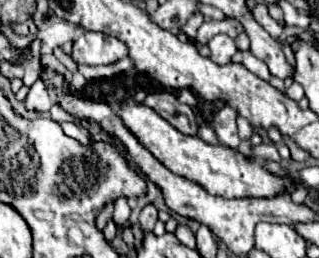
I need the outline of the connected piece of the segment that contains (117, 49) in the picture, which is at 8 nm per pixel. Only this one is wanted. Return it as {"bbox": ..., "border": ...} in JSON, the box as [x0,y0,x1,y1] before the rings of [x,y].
{"bbox":[71,31,127,65],"border":[[[85,31],[73,43],[71,57],[77,65],[109,65],[127,55],[127,45],[103,33]]]}

